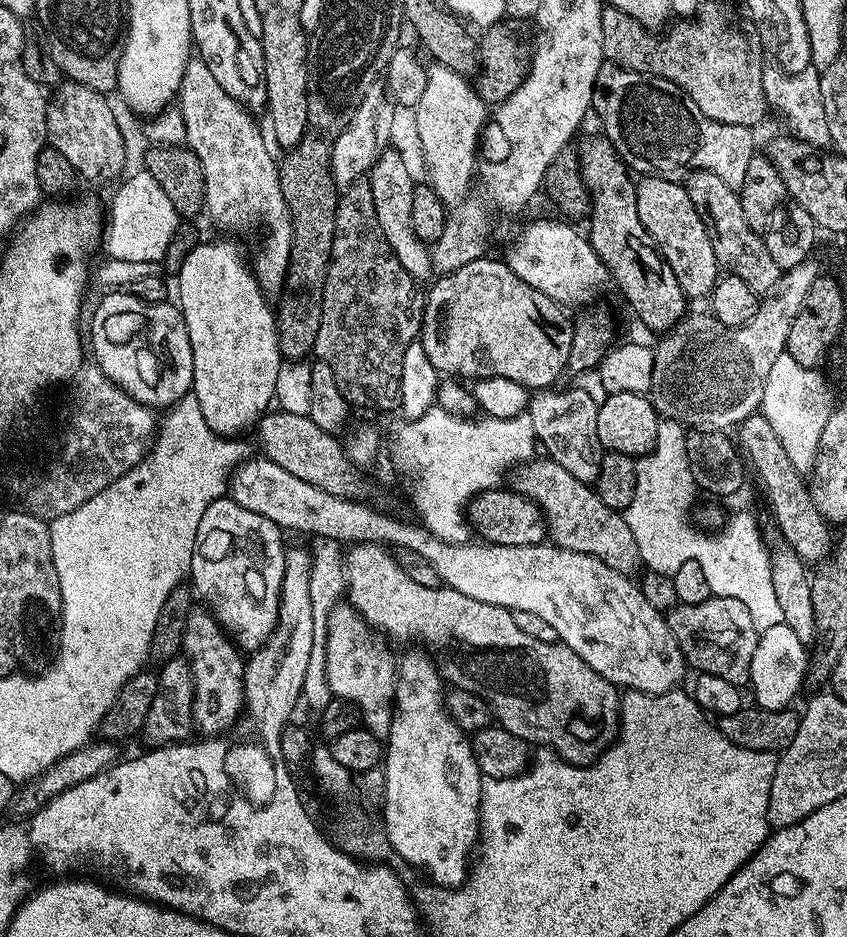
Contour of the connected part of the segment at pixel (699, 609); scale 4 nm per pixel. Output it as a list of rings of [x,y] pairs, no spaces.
[[[712,595],[706,602],[678,603],[666,612],[666,619],[689,669],[717,675],[739,686],[749,683],[751,659],[760,632],[754,626],[754,618],[750,618],[750,610],[738,598]]]

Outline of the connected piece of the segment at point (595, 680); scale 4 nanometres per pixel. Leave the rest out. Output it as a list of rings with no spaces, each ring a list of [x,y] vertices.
[[[353,544],[346,552],[347,603],[351,604],[377,633],[383,634],[389,641],[421,640],[422,643],[429,644],[433,648],[433,650],[431,649],[433,653],[440,652],[438,667],[440,675],[444,677],[445,681],[449,685],[459,686],[466,689],[467,692],[473,692],[481,696],[491,708],[495,723],[499,727],[506,729],[510,734],[522,738],[530,746],[541,744],[544,748],[553,748],[556,751],[553,753],[559,759],[566,760],[570,764],[587,766],[599,760],[601,754],[604,753],[604,749],[612,744],[613,740],[616,739],[616,733],[620,730],[620,701],[622,696],[617,685],[611,684],[606,678],[602,678],[602,674],[595,672],[586,662],[582,662],[582,658],[578,658],[578,654],[574,654],[574,650],[570,650],[566,645],[553,642],[551,639],[549,639],[550,641],[539,640],[538,637],[531,636],[526,629],[520,628],[519,622],[516,621],[519,619],[502,606],[490,606],[490,602],[478,602],[474,598],[466,598],[466,594],[458,594],[458,590],[453,588],[418,586],[418,582],[412,581],[410,574],[406,574],[406,570],[402,570],[399,559],[395,555],[391,556],[388,552],[391,551],[383,544]]]

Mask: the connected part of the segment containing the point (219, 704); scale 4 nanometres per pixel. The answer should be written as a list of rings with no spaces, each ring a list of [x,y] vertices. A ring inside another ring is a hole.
[[[193,610],[184,623],[182,652],[190,658],[194,702],[192,722],[205,737],[227,733],[235,729],[244,711],[244,665],[241,649],[232,643],[227,632],[216,622],[216,617],[207,610]]]

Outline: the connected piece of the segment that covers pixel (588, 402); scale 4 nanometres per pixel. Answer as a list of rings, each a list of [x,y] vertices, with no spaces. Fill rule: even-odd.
[[[579,386],[567,390],[540,390],[535,393],[532,405],[526,411],[534,422],[534,434],[539,447],[546,451],[547,459],[558,462],[562,470],[574,474],[578,482],[595,485],[600,479],[600,463],[605,449],[600,446],[598,438],[598,410],[600,405],[597,397],[583,392]],[[549,395],[549,396],[548,396]]]

